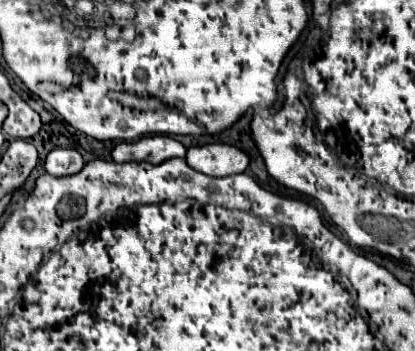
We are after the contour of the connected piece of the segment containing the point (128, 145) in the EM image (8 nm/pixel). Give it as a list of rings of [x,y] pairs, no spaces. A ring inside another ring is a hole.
[[[143,136],[135,142],[121,142],[111,152],[115,162],[161,164],[169,158],[185,158],[185,146],[171,136]]]

